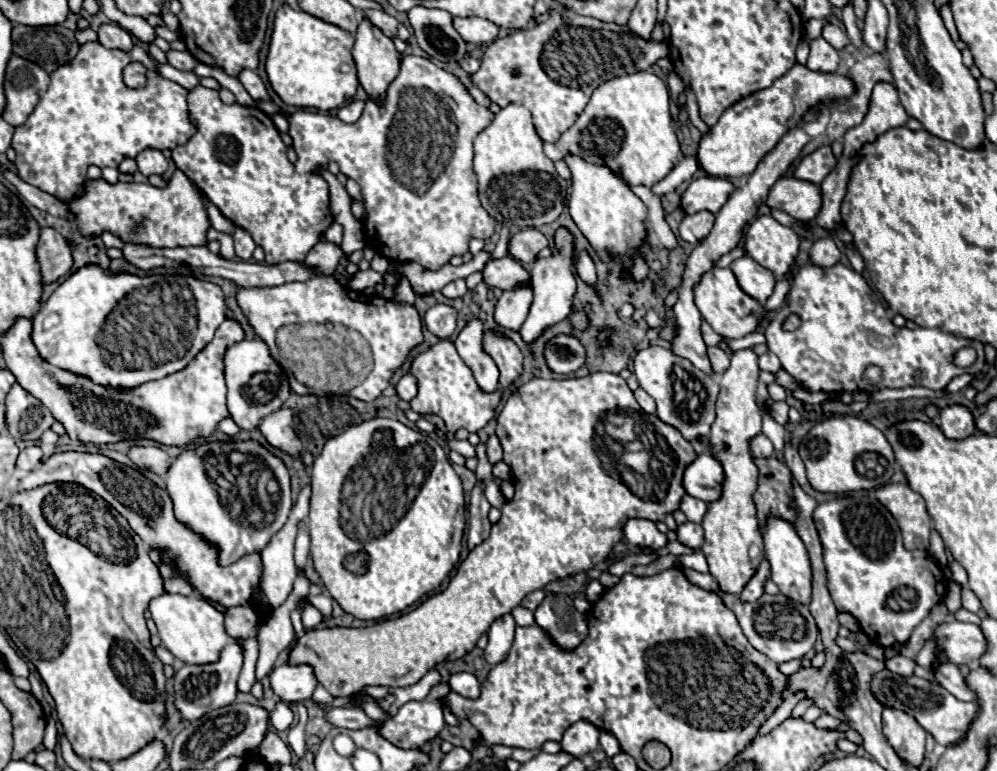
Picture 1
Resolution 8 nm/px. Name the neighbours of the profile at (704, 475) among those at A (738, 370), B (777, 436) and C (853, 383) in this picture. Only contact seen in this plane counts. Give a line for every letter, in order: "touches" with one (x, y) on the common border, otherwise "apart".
A: touches (724, 476)
B: apart
C: apart

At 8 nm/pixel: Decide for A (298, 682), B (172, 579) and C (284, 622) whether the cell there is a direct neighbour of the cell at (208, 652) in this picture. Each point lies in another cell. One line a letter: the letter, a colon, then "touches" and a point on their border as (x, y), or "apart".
A: apart
B: touches (179, 593)
C: apart

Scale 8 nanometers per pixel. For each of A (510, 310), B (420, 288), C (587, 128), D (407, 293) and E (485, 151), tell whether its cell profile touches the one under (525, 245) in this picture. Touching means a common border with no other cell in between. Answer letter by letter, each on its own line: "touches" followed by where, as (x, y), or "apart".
A: apart
B: apart
C: apart
D: apart
E: touches (529, 227)

